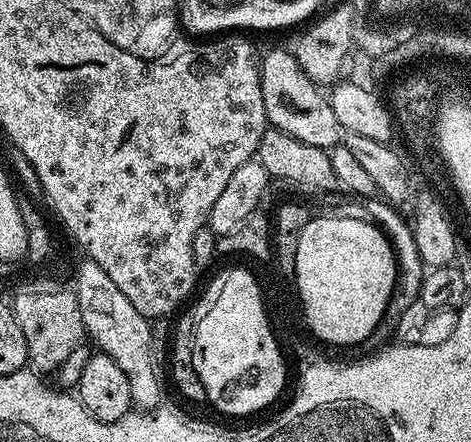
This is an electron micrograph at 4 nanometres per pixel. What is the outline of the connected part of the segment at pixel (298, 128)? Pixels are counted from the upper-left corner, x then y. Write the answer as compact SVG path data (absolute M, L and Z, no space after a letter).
M276 48L267 55L265 53L260 63L261 93L264 95L267 123L271 127L280 129L300 142L327 150L339 147L347 141L347 130L336 118L329 99L323 94L319 85L304 73L291 51L286 52Z

